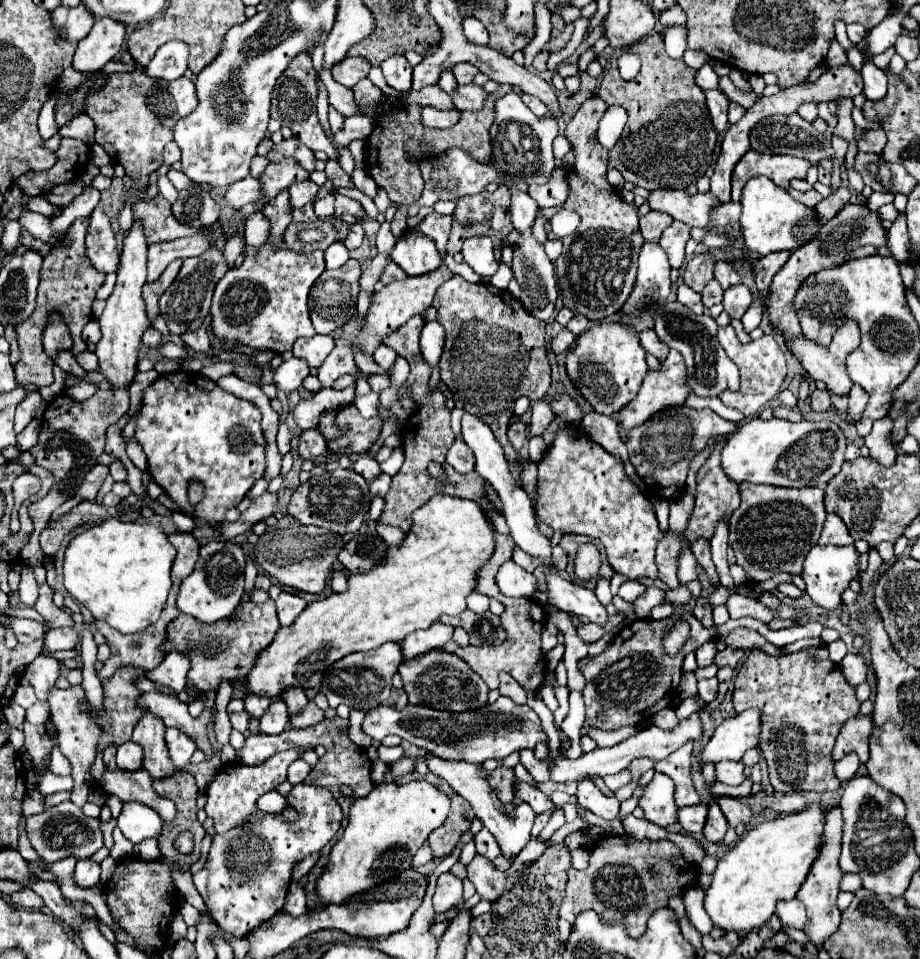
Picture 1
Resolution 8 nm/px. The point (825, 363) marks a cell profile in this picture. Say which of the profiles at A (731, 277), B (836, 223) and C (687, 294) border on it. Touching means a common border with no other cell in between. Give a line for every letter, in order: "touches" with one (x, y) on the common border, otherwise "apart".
A: apart
B: touches (794, 337)
C: apart

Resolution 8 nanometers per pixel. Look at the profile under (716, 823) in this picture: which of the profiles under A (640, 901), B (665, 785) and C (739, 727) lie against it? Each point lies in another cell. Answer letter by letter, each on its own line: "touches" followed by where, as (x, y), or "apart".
A: apart
B: apart
C: apart

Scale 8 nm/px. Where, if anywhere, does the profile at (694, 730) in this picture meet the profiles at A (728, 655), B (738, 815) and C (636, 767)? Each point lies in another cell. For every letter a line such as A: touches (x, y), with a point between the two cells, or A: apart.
A: apart
B: apart
C: touches (641, 757)

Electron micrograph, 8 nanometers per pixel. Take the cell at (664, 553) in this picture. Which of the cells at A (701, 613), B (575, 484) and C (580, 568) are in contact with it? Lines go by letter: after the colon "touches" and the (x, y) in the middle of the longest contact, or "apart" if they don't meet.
A: apart
B: touches (654, 555)
C: apart

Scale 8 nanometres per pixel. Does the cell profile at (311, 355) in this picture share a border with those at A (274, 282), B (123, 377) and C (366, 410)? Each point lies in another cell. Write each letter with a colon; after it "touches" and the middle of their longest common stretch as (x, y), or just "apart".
A: touches (299, 338)
B: apart
C: apart

